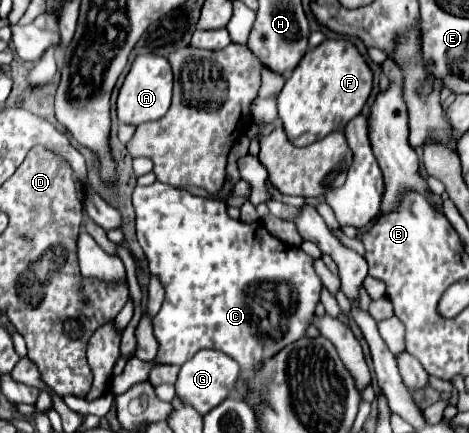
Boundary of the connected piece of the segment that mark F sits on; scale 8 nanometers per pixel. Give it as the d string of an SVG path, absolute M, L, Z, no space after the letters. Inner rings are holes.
M324 40L320 46L308 50L294 72L288 76L284 90L280 90L278 116L284 124L286 136L294 146L308 146L316 140L322 140L330 132L344 130L344 126L356 118L366 106L366 100L372 94L374 78L364 56L358 48L344 40Z

